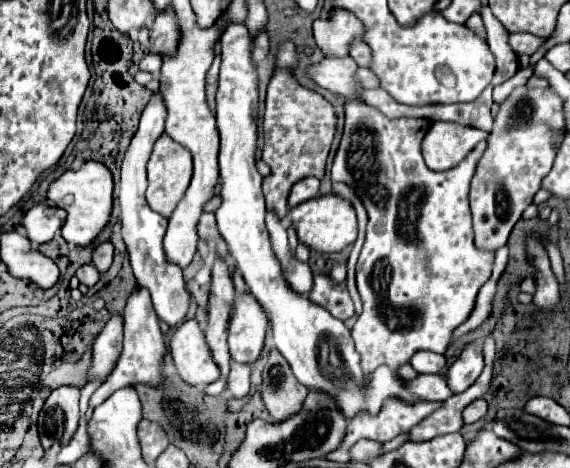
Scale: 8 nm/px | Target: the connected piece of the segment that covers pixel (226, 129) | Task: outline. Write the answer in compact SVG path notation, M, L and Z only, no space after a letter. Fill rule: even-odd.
M229 25L221 37L221 73L217 91L217 129L221 133L219 151L219 179L221 179L221 205L215 211L217 227L227 243L229 255L235 259L249 291L265 307L271 319L271 343L287 359L293 375L307 389L327 393L335 399L345 419L353 419L361 411L377 415L383 403L391 397L403 401L445 401L451 397L443 375L419 375L411 381L399 379L389 367L381 367L381 373L365 375L359 361L359 353L353 345L351 333L343 321L335 319L329 311L319 309L307 297L297 297L281 281L281 269L273 261L269 235L265 233L265 199L261 193L263 177L255 169L257 147L257 67L251 59L251 37L245 27ZM365 385L365 389L363 389Z

